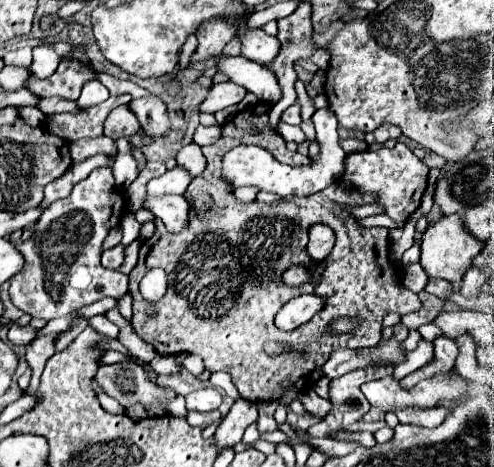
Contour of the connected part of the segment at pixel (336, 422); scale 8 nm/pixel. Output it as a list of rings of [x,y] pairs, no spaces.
[[[391,364],[381,366],[371,366],[367,369],[357,369],[345,373],[345,377],[333,379],[331,381],[331,397],[329,401],[333,403],[329,415],[321,425],[311,425],[307,433],[311,437],[327,437],[331,433],[337,433],[341,429],[347,429],[355,421],[359,421],[369,409],[369,401],[365,399],[363,393],[359,393],[361,385],[373,379],[379,379],[383,375],[391,375],[394,366]]]

